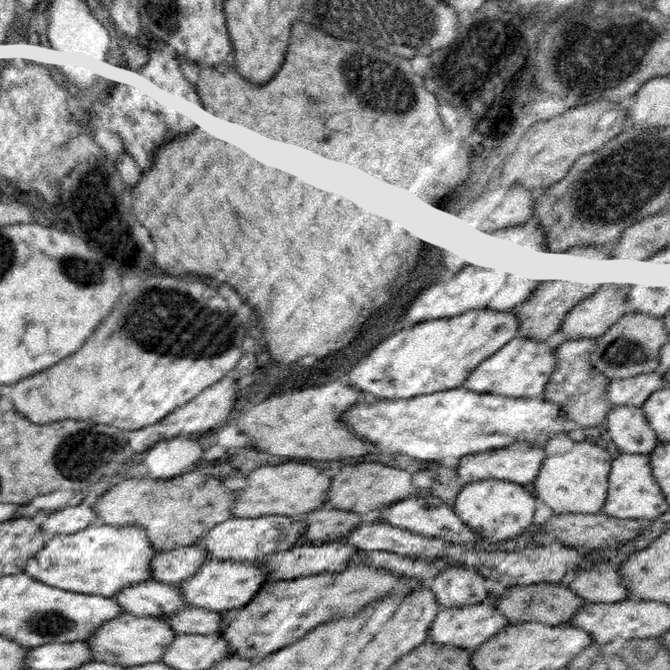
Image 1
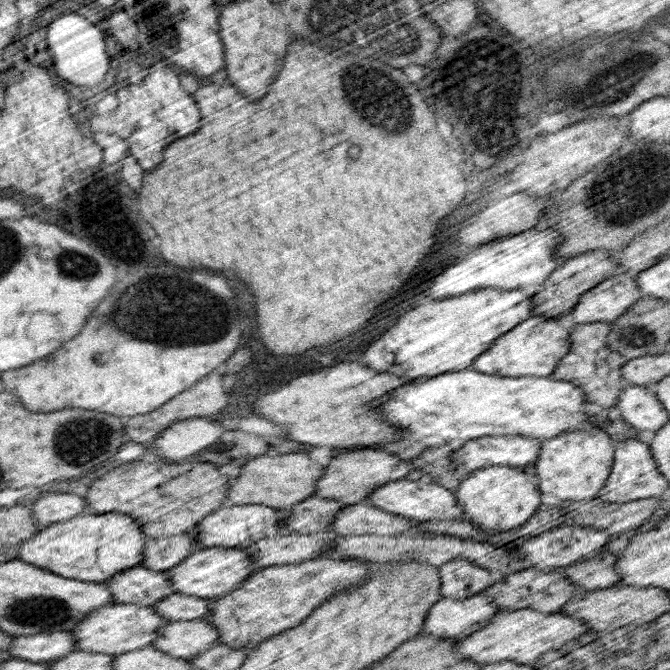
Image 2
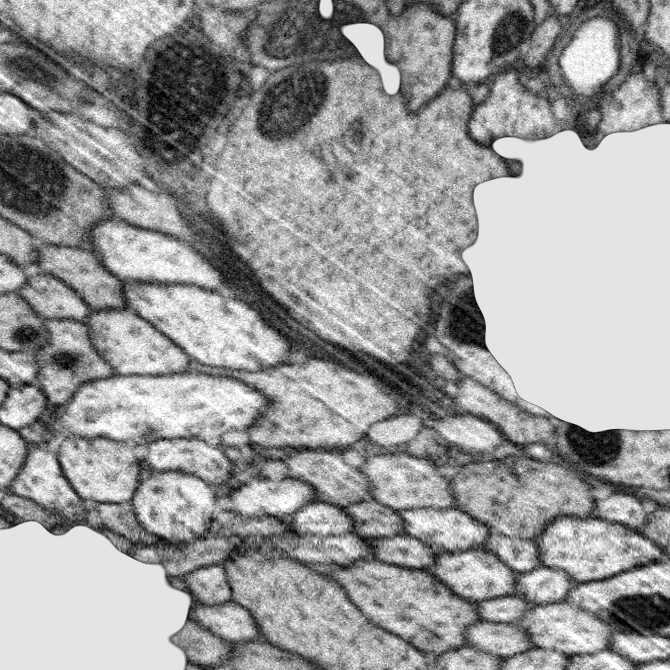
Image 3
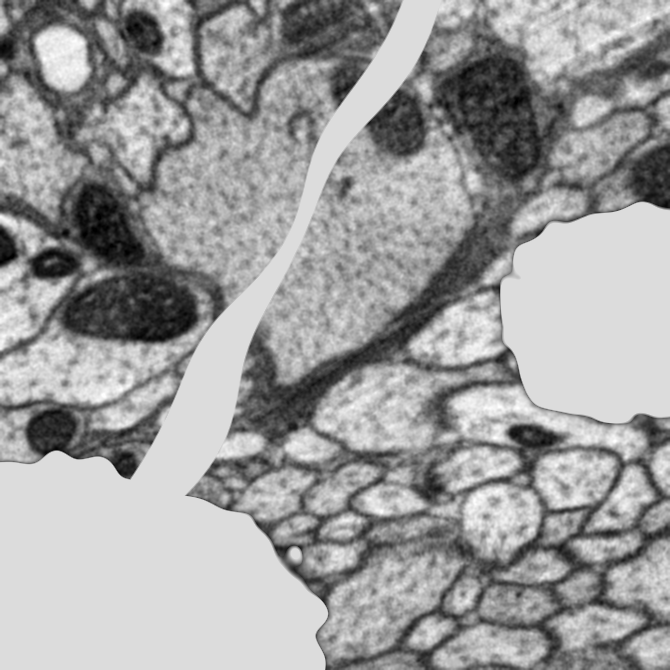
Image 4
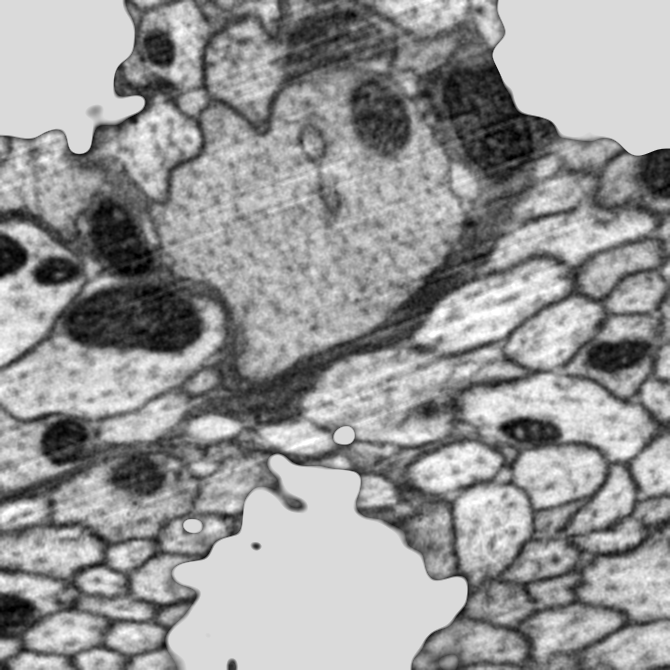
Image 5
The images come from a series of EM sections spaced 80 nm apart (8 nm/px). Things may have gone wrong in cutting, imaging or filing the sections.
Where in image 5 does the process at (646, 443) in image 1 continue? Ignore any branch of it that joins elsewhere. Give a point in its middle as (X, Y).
(657, 396)

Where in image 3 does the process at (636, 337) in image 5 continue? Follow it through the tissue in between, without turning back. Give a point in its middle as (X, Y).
(68, 360)

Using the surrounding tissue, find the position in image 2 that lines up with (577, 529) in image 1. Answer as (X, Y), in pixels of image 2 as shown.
(583, 511)

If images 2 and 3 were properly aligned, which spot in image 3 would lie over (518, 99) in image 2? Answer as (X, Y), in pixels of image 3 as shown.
(151, 99)

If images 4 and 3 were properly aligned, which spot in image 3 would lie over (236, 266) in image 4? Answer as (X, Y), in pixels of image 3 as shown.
(426, 270)

